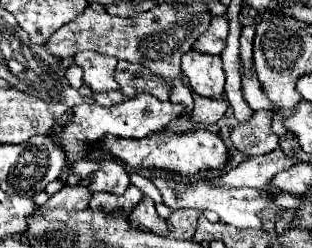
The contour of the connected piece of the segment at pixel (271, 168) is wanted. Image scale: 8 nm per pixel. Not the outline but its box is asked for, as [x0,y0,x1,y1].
[209,149,293,191]

